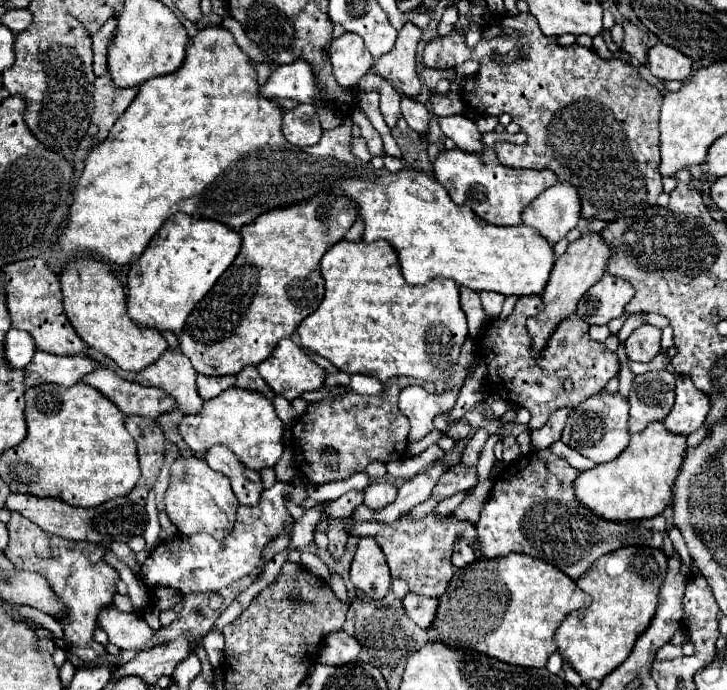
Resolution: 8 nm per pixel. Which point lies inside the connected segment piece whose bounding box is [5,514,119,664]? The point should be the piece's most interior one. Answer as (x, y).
(76, 571)

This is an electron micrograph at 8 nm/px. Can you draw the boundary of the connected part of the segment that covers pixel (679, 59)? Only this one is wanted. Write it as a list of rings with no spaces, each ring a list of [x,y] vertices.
[[[657,44],[649,50],[647,64],[653,76],[659,80],[687,80],[691,74],[691,60],[681,54],[679,50],[667,46],[667,44]]]

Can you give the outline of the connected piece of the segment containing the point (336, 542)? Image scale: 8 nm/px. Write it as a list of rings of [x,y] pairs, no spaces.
[[[327,520],[329,522],[329,552],[335,562],[341,560],[345,542],[347,542],[347,532],[343,528],[343,520]]]

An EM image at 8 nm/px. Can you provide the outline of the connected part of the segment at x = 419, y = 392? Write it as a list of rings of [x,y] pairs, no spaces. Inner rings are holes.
[[[407,386],[399,396],[399,410],[409,418],[411,432],[409,444],[419,442],[433,430],[433,418],[449,412],[455,406],[459,390],[449,390],[443,394],[429,394],[421,386]]]

